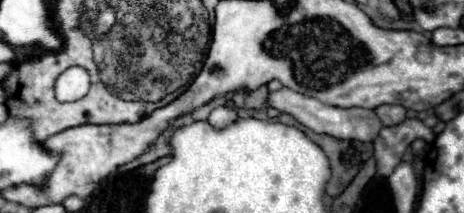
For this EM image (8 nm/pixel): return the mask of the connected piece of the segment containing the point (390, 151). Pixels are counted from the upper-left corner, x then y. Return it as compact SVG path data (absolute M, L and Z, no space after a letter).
M404 120L396 126L384 126L374 140L374 158L378 164L378 174L388 176L400 164L404 150L416 140L424 138L426 142L434 140L434 132L424 126L420 120Z

